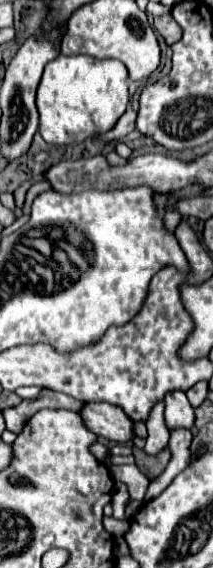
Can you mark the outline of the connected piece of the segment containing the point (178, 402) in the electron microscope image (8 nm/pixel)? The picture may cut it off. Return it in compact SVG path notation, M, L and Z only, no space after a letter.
M173 390L173 394L165 394L165 420L167 428L191 428L195 414L183 390Z

